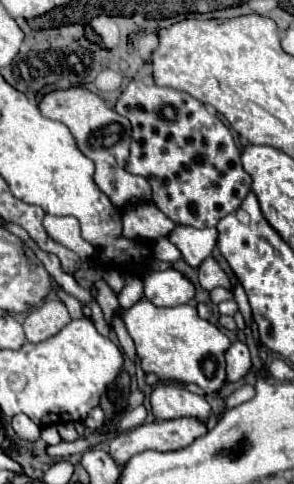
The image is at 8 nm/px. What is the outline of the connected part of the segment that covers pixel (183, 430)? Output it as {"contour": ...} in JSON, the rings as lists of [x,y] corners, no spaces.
{"contour":[[[173,419],[173,421],[155,421],[139,425],[131,431],[119,433],[113,437],[109,455],[113,461],[123,467],[135,453],[147,449],[153,451],[177,451],[191,445],[197,437],[205,435],[205,423],[197,419]]]}

